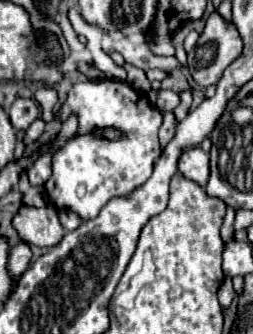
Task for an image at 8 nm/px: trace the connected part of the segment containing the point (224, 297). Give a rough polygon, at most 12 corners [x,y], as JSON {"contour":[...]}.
{"contour":[[232,279],[222,281],[218,301],[228,307],[234,299]]}

